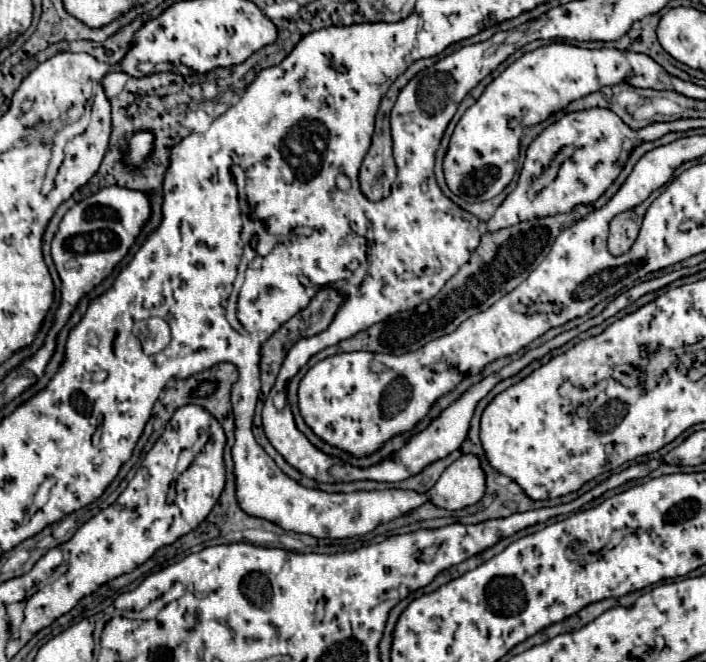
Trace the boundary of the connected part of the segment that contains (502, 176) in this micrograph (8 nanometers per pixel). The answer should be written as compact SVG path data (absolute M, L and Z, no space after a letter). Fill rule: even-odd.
M551 43L551 45L539 47L539 49L531 51L531 53L525 53L521 59L511 63L501 73L501 77L493 79L485 87L483 95L475 101L475 105L465 111L465 115L462 116L457 127L455 127L451 143L449 143L449 151L447 151L445 161L443 161L443 171L445 171L445 179L447 179L449 189L455 195L463 197L465 201L487 201L487 199L499 195L509 185L509 181L513 179L513 175L517 171L520 139L521 135L523 135L523 127L521 125L527 123L527 111L537 111L537 113L541 111L541 115L535 115L535 121L533 121L533 123L539 123L539 121L545 119L543 111L549 111L549 115L557 113L563 107L567 107L571 101L581 99L581 97L585 97L589 93L595 93L601 87L613 85L613 83L628 83L633 85L633 87L645 89L671 89L671 77L665 73L665 69L661 69L651 57L647 57L643 53L627 51L627 55L625 55L619 49L605 49L603 47L603 49L590 50L568 43Z

